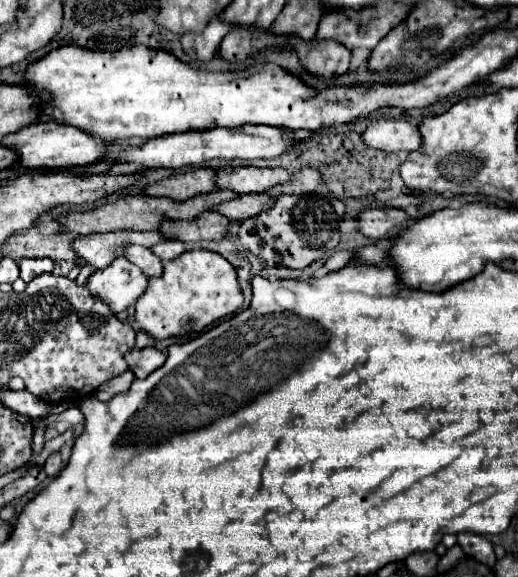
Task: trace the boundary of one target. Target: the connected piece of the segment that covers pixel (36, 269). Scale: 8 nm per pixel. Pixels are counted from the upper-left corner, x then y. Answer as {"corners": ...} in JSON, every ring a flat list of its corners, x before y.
{"corners":[[20,259,20,277,30,283,34,277,42,275,42,273,50,273,54,269,54,261,52,259]]}

